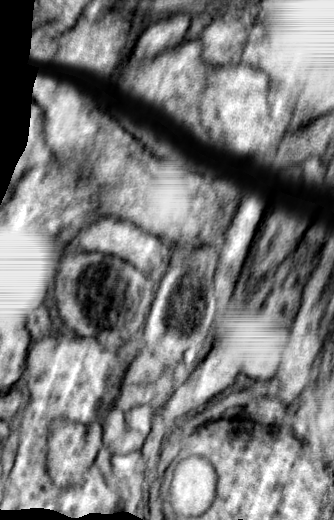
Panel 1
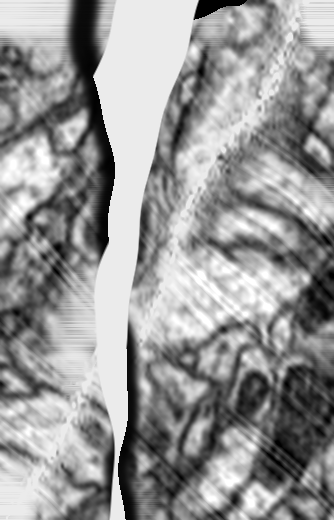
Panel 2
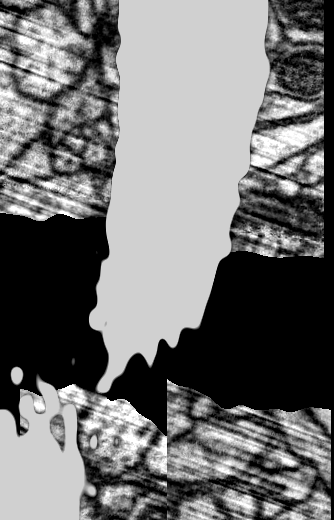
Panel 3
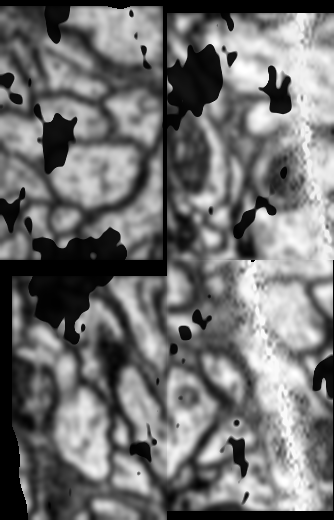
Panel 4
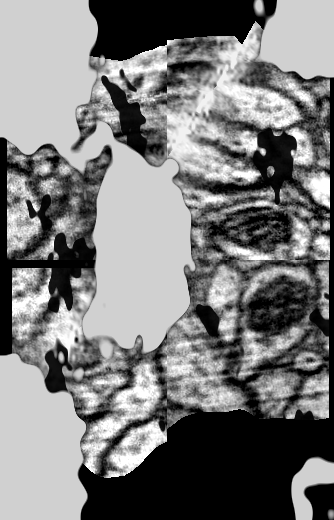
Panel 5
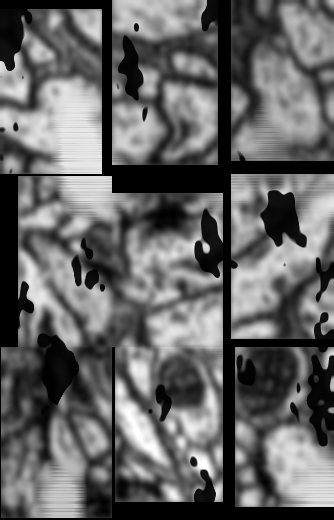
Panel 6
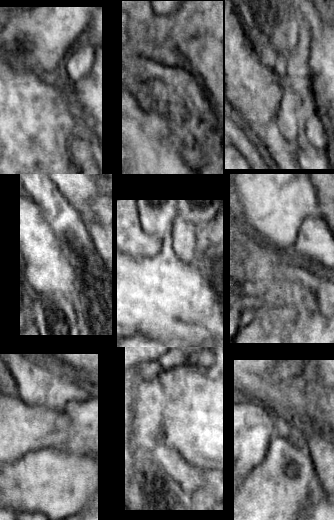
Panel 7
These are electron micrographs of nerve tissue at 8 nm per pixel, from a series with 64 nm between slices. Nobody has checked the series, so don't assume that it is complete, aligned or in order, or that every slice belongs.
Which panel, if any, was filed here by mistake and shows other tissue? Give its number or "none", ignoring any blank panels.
none

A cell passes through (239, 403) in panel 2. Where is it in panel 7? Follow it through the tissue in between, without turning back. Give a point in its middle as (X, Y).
(58, 328)

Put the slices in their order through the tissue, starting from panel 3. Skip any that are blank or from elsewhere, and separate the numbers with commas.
3, 6, 1, 5, 4, 7, 2

